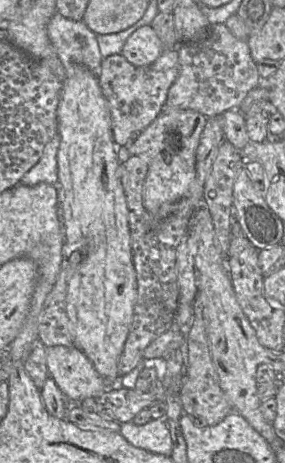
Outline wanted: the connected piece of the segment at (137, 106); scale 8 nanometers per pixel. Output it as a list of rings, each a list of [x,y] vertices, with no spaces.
[[[165,49],[148,66],[134,66],[121,54],[103,58],[98,77],[110,112],[113,138],[117,146],[128,147],[163,111],[168,92],[179,73],[179,57],[176,49]]]

